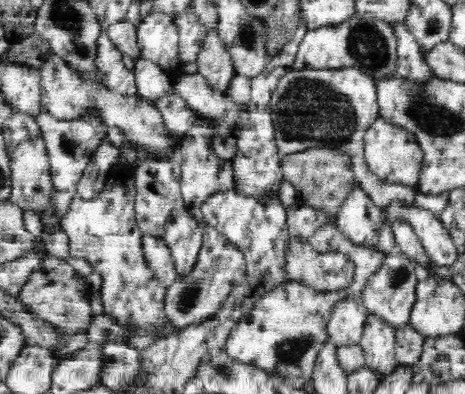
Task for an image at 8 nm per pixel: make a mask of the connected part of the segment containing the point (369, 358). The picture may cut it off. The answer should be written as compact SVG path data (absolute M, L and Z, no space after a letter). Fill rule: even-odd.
M367 314L360 345L364 350L365 367L380 377L389 377L399 365L395 358L395 331L376 316Z

